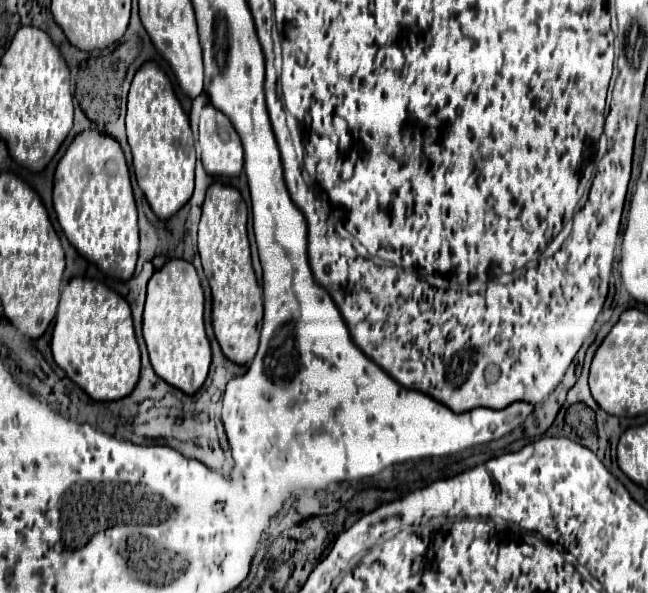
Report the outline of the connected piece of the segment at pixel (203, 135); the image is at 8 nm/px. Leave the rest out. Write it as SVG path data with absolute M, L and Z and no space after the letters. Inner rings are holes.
M212 104L204 106L200 114L200 148L202 164L210 176L240 176L242 172L242 144L232 122Z

